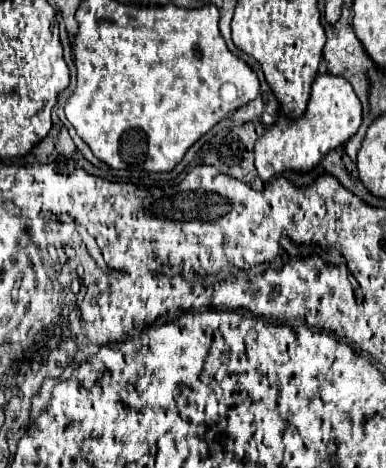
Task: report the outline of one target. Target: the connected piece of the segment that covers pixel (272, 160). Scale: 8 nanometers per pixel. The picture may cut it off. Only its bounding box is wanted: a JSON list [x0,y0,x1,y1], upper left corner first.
[254,74,362,182]

